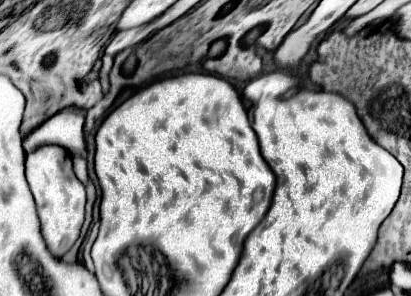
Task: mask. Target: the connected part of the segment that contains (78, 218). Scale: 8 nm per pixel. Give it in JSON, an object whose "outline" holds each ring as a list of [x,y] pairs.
{"outline":[[[42,145],[42,149],[28,153],[26,155],[26,179],[36,199],[38,219],[40,219],[46,247],[54,257],[62,257],[80,237],[80,229],[84,223],[84,205],[86,205],[86,191],[72,171],[70,153],[62,149],[60,145]]]}

